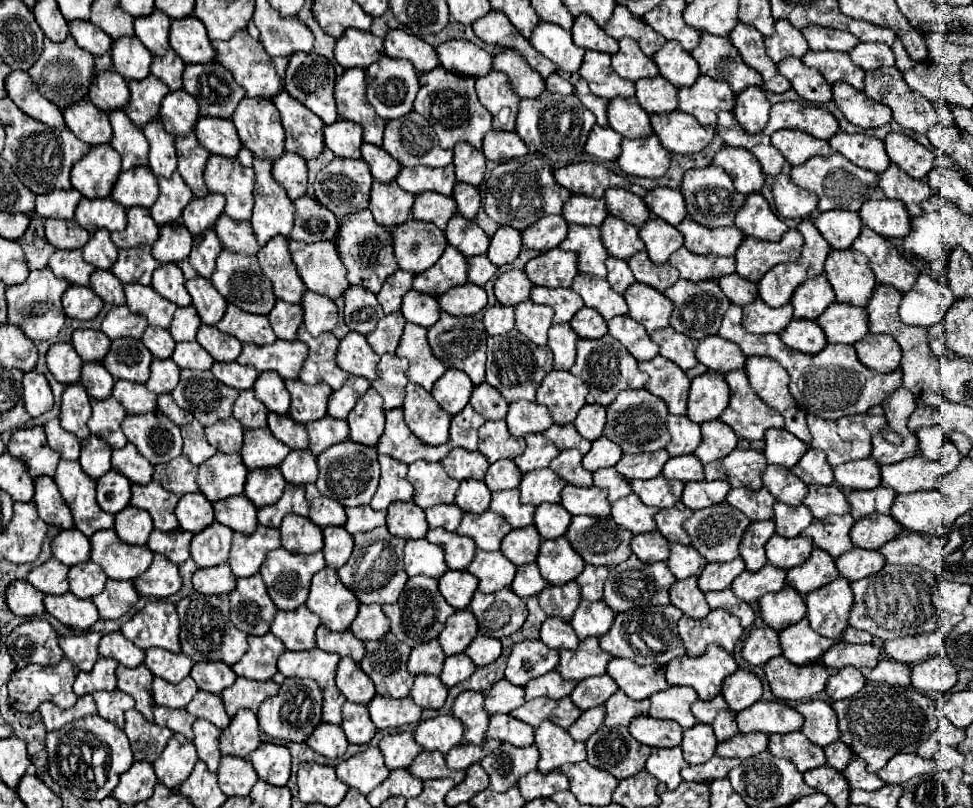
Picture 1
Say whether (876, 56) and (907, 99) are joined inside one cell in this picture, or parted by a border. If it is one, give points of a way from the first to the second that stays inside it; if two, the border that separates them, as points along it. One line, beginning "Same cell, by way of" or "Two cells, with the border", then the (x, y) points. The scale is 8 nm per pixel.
Two cells, with the border (865, 72), (871, 71), (872, 69), (879, 69), (880, 67), (895, 66)

